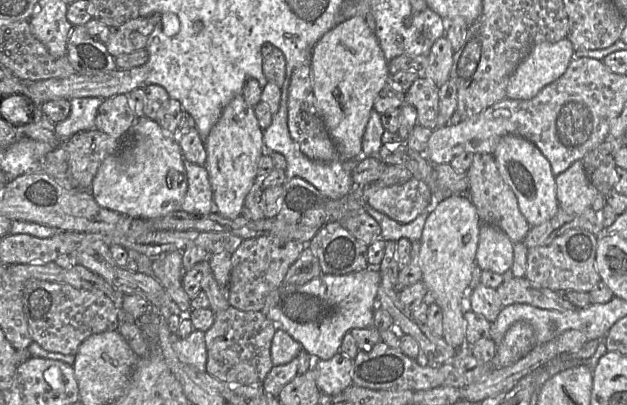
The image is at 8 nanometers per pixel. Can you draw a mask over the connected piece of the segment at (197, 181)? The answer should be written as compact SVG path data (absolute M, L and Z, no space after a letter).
M185 159L184 166L188 189L180 210L193 215L217 212L206 166L200 166Z

